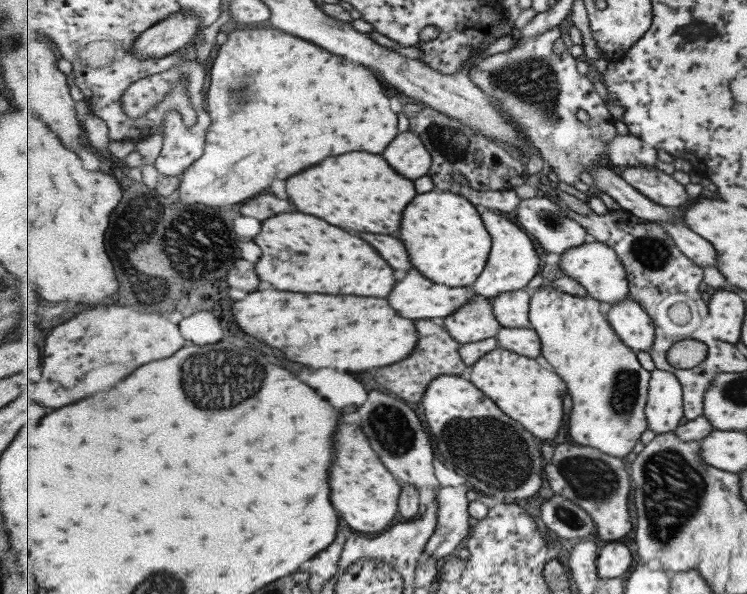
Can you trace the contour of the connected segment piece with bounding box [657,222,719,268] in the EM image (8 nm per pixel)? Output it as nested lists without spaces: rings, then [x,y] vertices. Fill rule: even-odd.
[[[657,222],[663,229],[667,229],[667,233],[673,237],[673,241],[680,247],[682,251],[689,258],[693,259],[693,262],[697,263],[697,266],[701,268],[719,268],[717,264],[717,250],[715,246],[705,240],[697,231],[691,229],[687,224],[669,224],[669,222]]]

